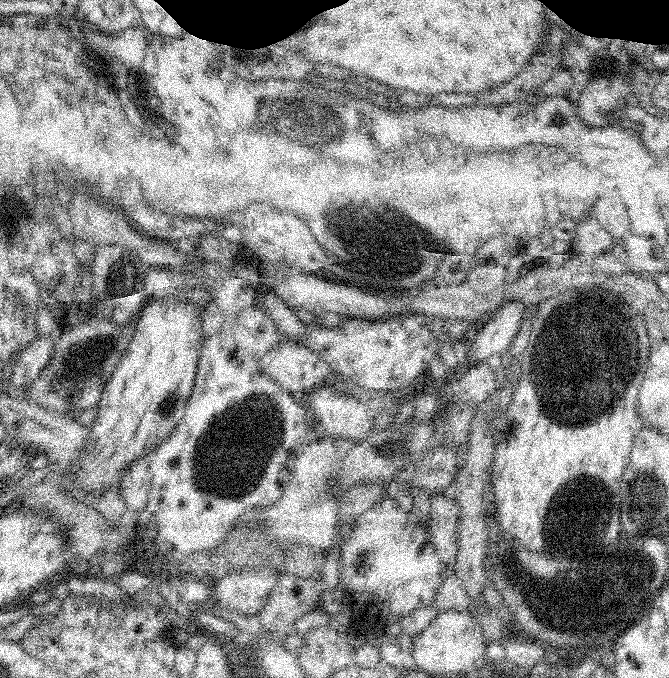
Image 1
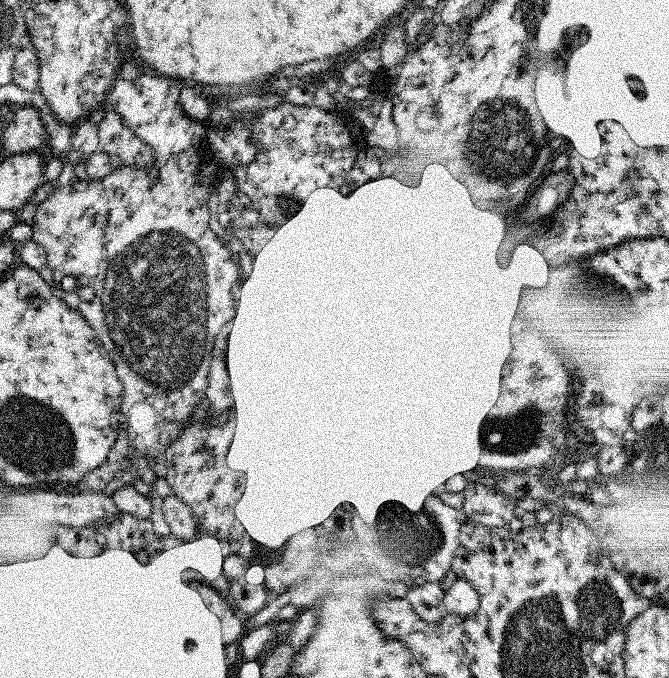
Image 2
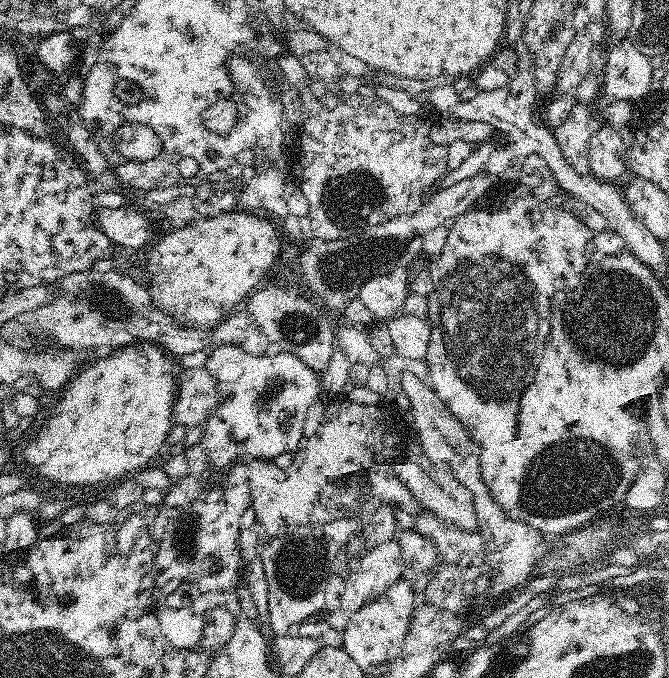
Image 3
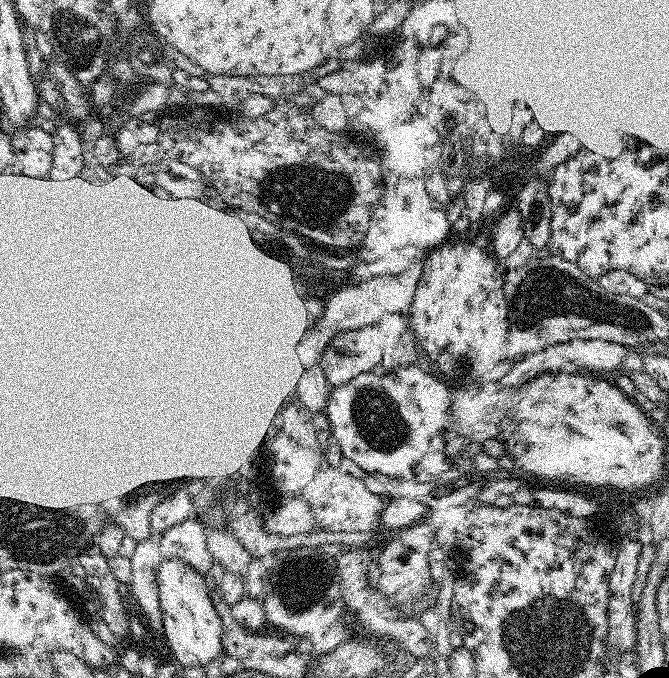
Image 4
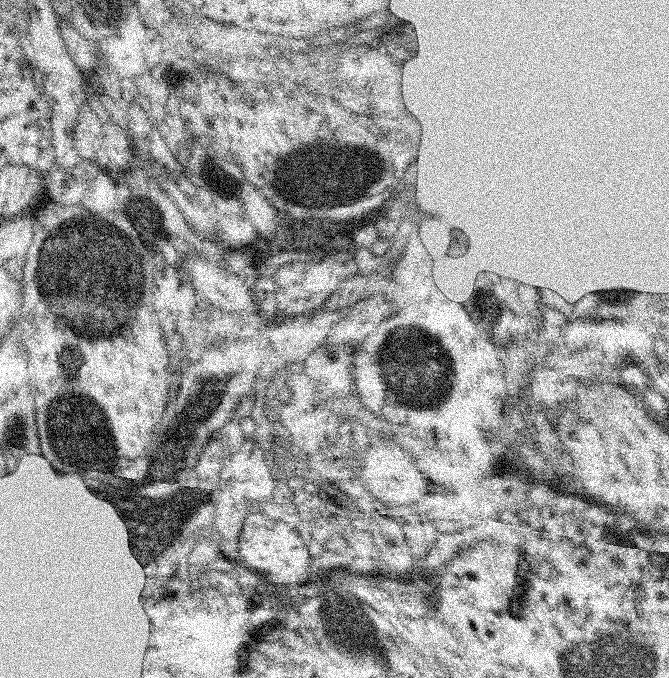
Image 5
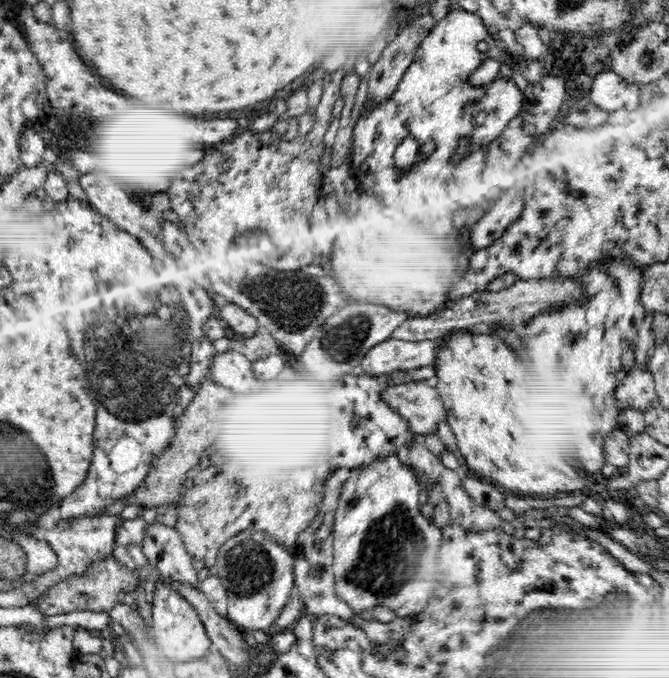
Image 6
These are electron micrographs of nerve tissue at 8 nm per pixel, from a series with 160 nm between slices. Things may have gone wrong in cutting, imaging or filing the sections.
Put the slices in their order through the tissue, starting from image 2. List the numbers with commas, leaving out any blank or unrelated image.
2, 6, 3, 4, 5, 1

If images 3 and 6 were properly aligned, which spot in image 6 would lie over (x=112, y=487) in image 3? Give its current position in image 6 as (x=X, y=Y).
(x=524, y=506)

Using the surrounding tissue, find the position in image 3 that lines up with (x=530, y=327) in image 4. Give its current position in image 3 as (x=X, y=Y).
(x=113, y=321)

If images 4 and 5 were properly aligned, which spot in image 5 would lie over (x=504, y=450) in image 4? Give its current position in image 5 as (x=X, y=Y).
(x=533, y=431)

